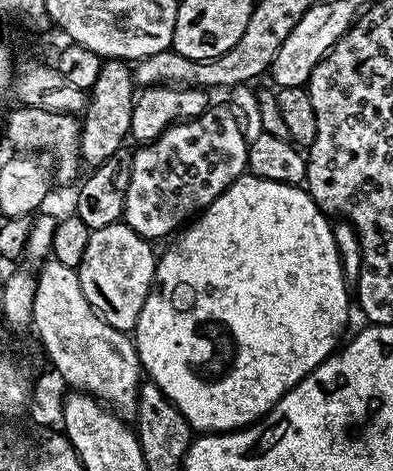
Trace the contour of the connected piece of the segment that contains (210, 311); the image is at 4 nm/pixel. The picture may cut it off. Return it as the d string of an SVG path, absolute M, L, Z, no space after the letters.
M247 172L228 190L221 192L221 196L217 196L217 200L213 200L213 204L209 204L175 240L158 259L155 284L141 308L133 331L139 365L145 371L146 377L155 382L161 392L165 392L165 396L179 409L181 416L189 420L192 431L226 434L228 430L241 430L268 414L281 400L281 396L285 396L287 390L292 390L301 379L309 376L309 372L313 372L326 358L330 358L340 345L339 337L347 326L349 288L343 279L343 265L337 252L335 231L328 215L320 210L319 205L311 199L302 185L290 186L284 182L258 178L256 174Z

